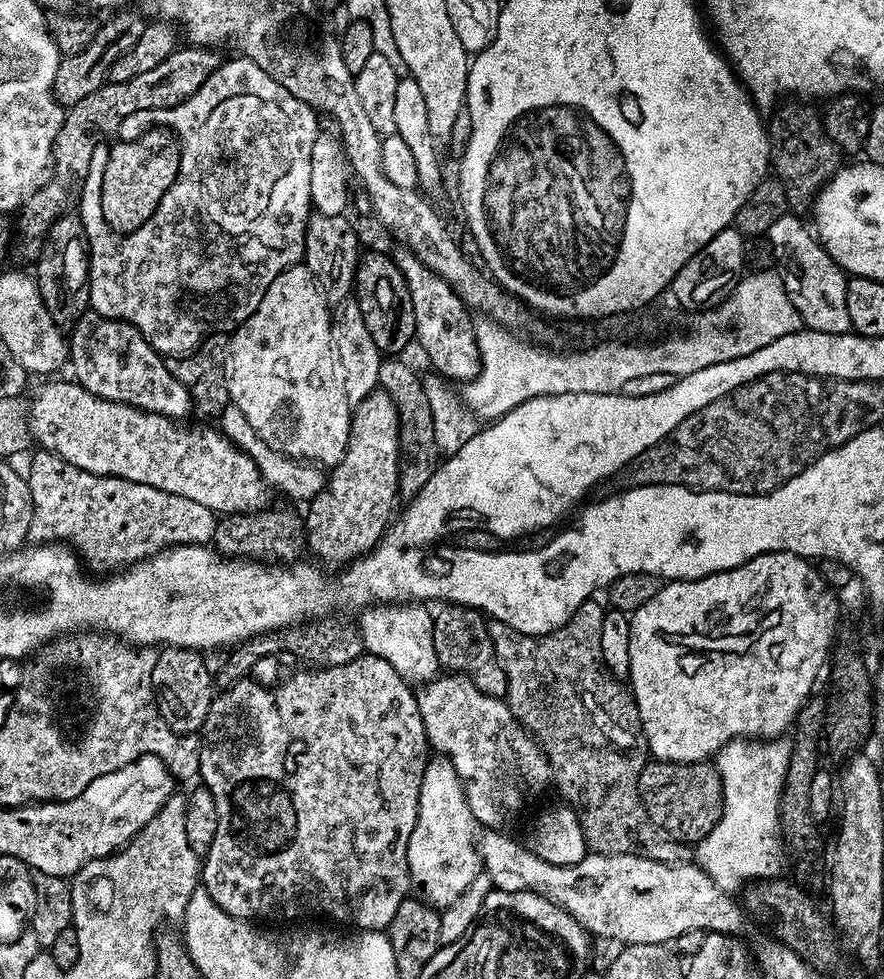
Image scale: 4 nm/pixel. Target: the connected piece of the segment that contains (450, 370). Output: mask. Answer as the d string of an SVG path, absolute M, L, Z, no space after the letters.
M397 247L394 259L398 270L402 270L406 278L406 286L414 302L415 343L420 344L421 350L428 355L429 362L433 364L432 368L445 381L472 380L480 373L480 350L474 316L468 305L442 277L434 274L434 270L423 264L409 248Z

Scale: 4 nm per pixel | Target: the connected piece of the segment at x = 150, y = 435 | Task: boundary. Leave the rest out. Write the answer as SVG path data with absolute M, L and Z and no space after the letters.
M72 378L42 385L32 404L30 400L28 408L28 431L32 433L33 441L43 451L51 452L70 466L78 466L90 474L117 476L130 482L154 486L158 490L202 502L202 506L217 514L265 511L269 507L270 485L256 463L215 427L187 428L186 425L171 416L141 412L139 408L132 408L128 404L98 398Z

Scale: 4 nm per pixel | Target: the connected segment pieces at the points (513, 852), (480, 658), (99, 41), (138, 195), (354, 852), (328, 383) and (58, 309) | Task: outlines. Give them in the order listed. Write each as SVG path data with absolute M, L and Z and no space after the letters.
M488 830L479 837L478 847L480 849L480 862L483 871L492 879L493 889L502 892L536 892L539 896L544 896L547 900L553 900L559 908L565 908L568 913L581 924L589 934L602 940L620 940L624 945L632 943L656 943L667 945L679 941L680 936L686 935L690 931L699 932L727 932L729 934L739 933L739 928L744 924L744 916L740 913L740 908L735 904L733 897L724 892L718 885L708 877L704 871L692 862L665 862L663 860L651 860L645 856L635 856L634 854L614 854L613 856L602 856L599 854L585 854L577 864L572 864L569 868L554 866L542 858L538 858L532 853L531 847L519 844L516 840L511 840L504 830Z
M453 604L444 606L439 613L435 613L432 622L432 633L434 634L434 650L436 651L437 665L446 667L448 670L455 670L457 673L463 674L474 682L474 686L478 686L486 694L498 696L501 698L508 695L508 683L506 682L506 670L502 670L502 666L498 662L498 654L494 650L494 642L490 638L490 624L481 613L474 608L466 608L463 604Z
M134 12L115 13L114 16L103 22L97 27L95 40L86 50L76 55L63 57L59 64L58 73L55 74L55 86L53 92L56 101L64 109L72 108L75 104L95 90L102 87L108 80L108 74L114 62L126 54L127 50L132 49L145 32L147 21L142 20L141 16Z
M167 127L150 128L142 131L134 140L117 141L108 150L101 188L105 219L122 232L139 227L141 221L149 217L149 212L152 212L159 199L180 178L182 148L179 139L176 140L175 133Z
M363 654L354 658L353 661L346 662L345 665L330 666L329 668L313 667L311 670L306 671L310 672L294 673L285 684L280 684L277 688L263 688L258 681L254 680L255 678L240 679L231 688L221 691L212 701L210 714L206 714L206 722L199 733L198 739L200 739L200 776L204 779L201 781L203 787L208 788L210 794L214 794L214 806L218 806L218 834L214 834L214 842L210 846L208 855L203 857L202 860L202 887L210 894L210 898L214 898L216 905L226 914L234 917L235 920L300 922L303 921L300 920L303 916L321 916L324 919L321 921L331 922L336 926L347 926L352 930L366 932L379 932L387 929L388 923L394 918L394 914L398 914L398 906L402 906L402 902L409 899L410 889L412 888L412 876L408 873L408 847L410 846L410 834L414 834L414 826L418 818L422 778L425 770L428 769L430 759L430 745L426 734L426 726L422 722L420 702L417 693L415 691L412 693L413 685L409 681L403 680L398 674L398 670L394 670L394 666L390 666L390 662L386 662L384 658L378 658L377 656Z
M303 263L294 264L282 274L278 274L274 278L274 282L270 282L258 310L254 310L254 314L250 314L247 322L231 333L228 349L228 399L238 406L238 410L242 410L242 414L246 414L246 422L250 422L250 426L254 426L254 434L258 434L258 438L262 438L262 442L266 442L266 446L270 446L275 452L281 452L283 456L288 456L292 460L315 462L325 469L332 470L340 463L340 459L344 457L348 449L353 409L346 398L344 387L340 384L336 354L332 347L334 316L328 311L330 311L330 305L325 300L324 293L317 286L316 279L312 277L312 271Z
M74 210L65 211L51 226L42 252L36 261L34 279L40 287L43 301L50 316L62 330L76 325L90 308L88 231L84 220Z

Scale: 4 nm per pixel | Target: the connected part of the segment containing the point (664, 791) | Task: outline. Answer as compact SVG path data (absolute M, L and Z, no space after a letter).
M649 759L642 774L638 774L638 794L656 831L685 846L699 844L710 830L714 830L724 805L722 782L712 762L671 764Z

